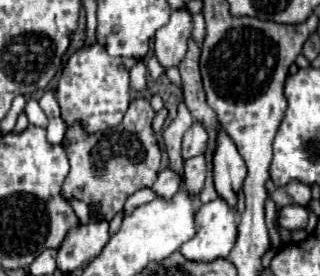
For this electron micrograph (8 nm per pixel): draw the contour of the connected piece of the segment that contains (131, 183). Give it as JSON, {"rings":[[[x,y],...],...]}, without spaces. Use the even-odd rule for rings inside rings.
{"rings":[[[136,97],[118,127],[102,133],[88,133],[80,121],[72,123],[64,137],[64,151],[70,159],[70,173],[64,181],[64,197],[76,197],[84,203],[96,203],[104,209],[102,215],[112,219],[126,203],[126,199],[142,189],[152,187],[160,171],[160,147],[152,129],[154,109],[148,99]]]}

